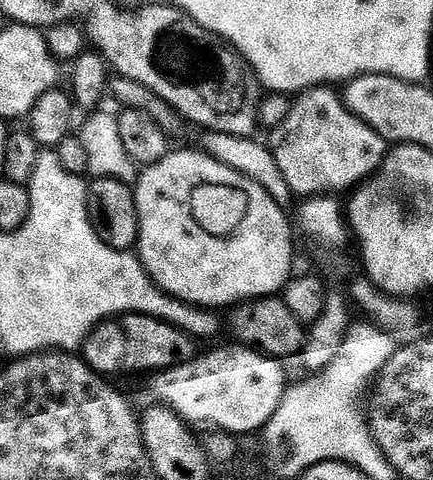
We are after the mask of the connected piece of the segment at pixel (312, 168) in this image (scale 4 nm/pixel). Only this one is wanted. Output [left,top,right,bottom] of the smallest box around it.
[268,86,388,196]

